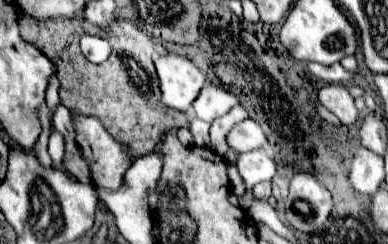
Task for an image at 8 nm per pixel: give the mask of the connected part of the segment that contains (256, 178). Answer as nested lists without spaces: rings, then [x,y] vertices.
[[[255,150],[255,152],[247,152],[247,154],[239,154],[237,168],[239,168],[239,174],[245,184],[245,196],[239,198],[239,206],[243,210],[249,210],[255,200],[253,192],[251,192],[253,186],[263,180],[271,180],[275,176],[277,166],[275,166],[273,158],[267,156],[265,150]]]

